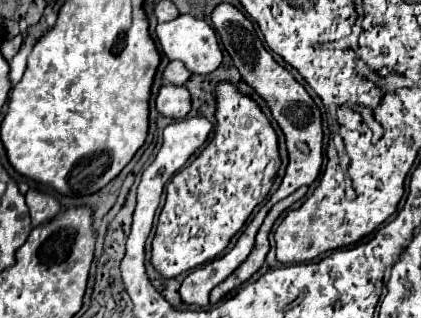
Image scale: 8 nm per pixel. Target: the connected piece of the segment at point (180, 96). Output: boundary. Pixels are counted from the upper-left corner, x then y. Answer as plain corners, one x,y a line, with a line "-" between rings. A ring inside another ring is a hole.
165,84
157,96
157,110
169,118
185,118
191,110
191,94
185,86

